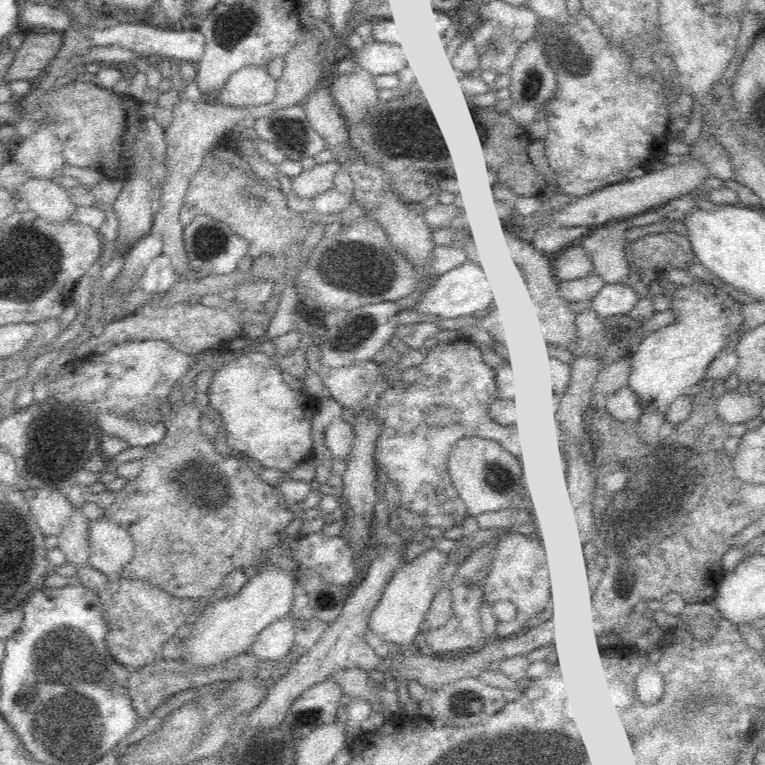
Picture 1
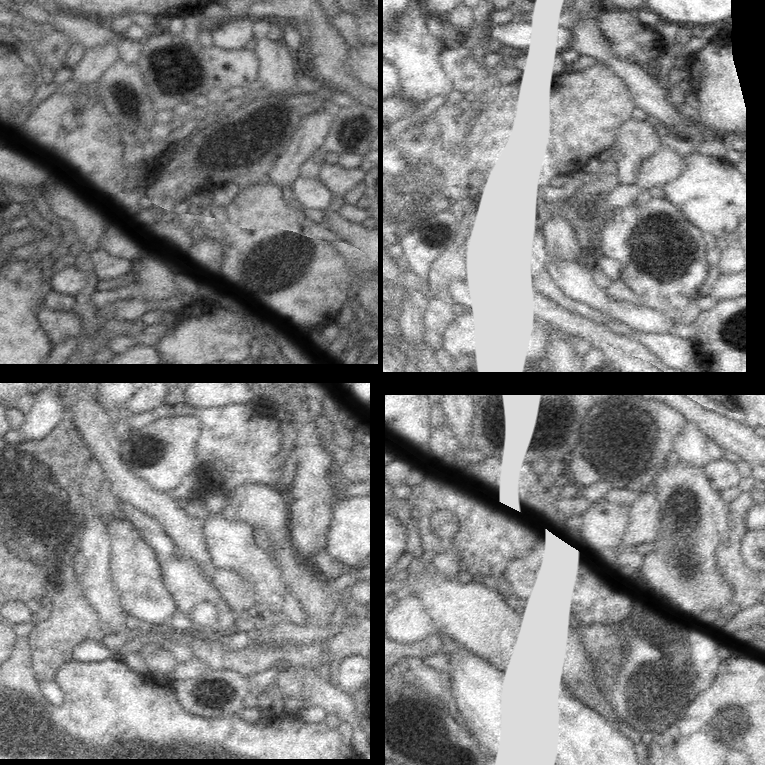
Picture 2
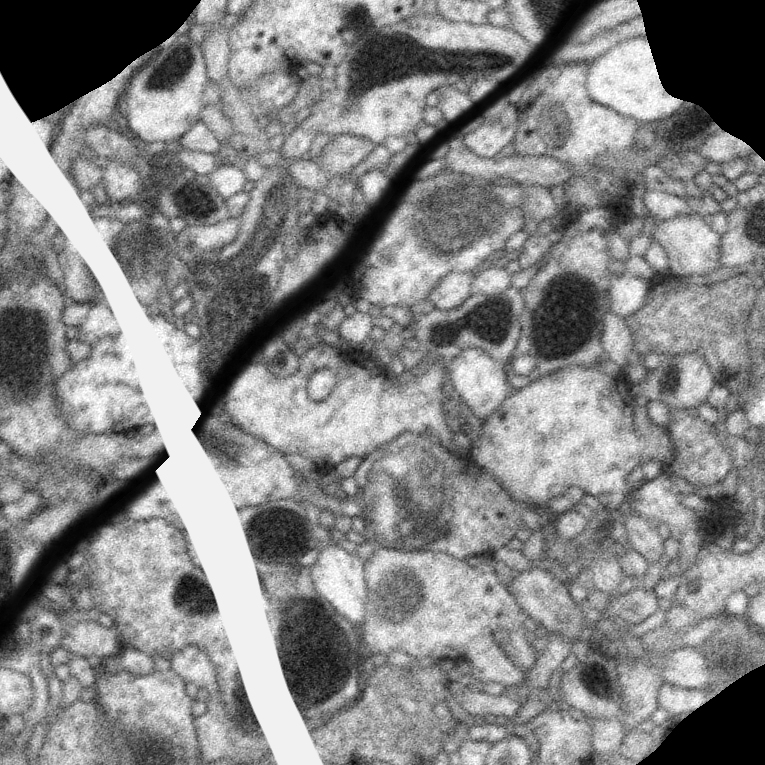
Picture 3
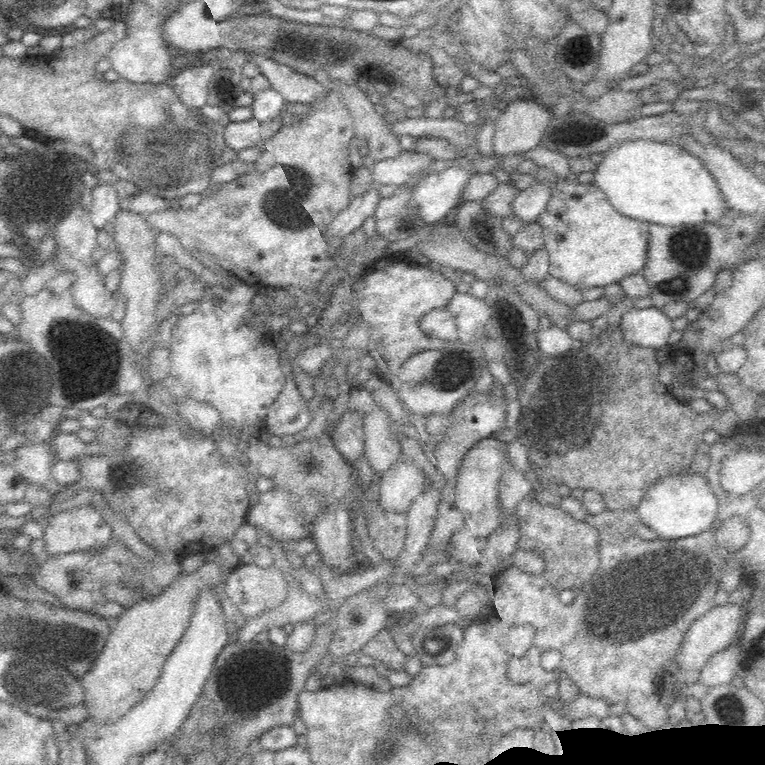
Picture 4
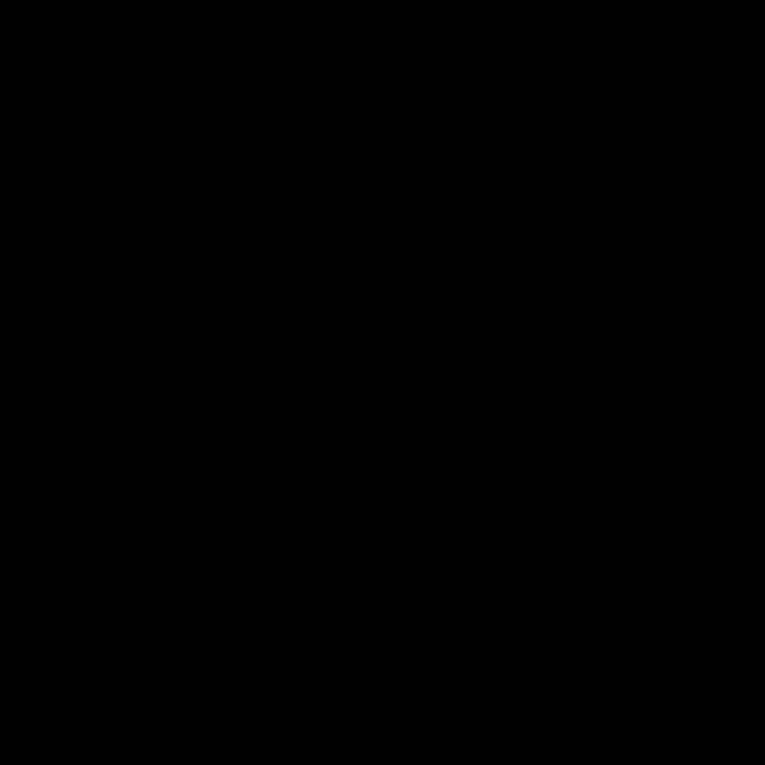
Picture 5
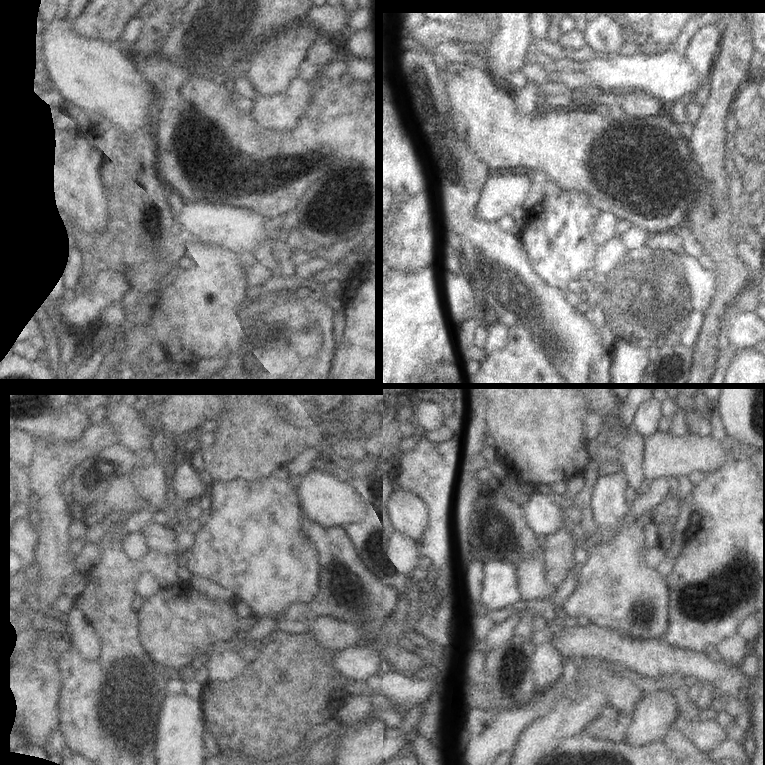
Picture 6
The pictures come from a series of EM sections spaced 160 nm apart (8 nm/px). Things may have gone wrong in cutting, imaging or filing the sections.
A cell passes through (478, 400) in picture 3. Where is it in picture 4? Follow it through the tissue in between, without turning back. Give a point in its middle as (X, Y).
(400, 485)

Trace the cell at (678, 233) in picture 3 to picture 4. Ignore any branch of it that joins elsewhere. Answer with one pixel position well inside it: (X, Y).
(649, 328)

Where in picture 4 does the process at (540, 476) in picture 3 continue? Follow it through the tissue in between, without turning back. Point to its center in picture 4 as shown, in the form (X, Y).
(475, 513)

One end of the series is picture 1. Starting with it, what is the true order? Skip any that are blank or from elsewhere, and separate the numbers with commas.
1, 2, 4, 6, 3

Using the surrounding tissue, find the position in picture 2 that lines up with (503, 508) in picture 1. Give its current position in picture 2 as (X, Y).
(146, 493)

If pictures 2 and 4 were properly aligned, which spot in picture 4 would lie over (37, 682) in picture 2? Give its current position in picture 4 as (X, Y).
(587, 579)

